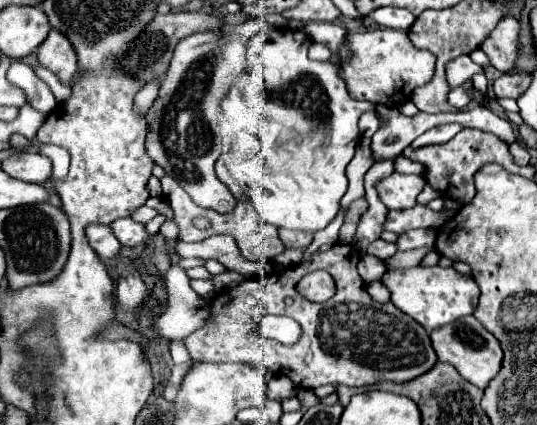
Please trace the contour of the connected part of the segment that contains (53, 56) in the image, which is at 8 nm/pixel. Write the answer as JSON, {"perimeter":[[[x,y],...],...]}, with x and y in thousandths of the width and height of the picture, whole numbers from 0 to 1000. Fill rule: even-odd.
{"perimeter":[[[93,71],[89,89],[71,113],[71,141],[82,160],[101,169],[119,198],[130,198],[134,179],[145,169],[145,132],[130,94],[108,71]]]}

